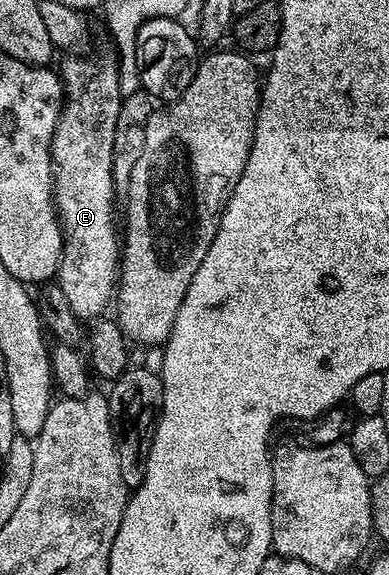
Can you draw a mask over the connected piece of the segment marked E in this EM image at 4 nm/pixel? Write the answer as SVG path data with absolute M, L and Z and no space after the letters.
M77 55L74 59L65 59L59 66L61 84L65 90L65 105L61 109L61 116L55 125L55 133L51 137L51 161L53 162L53 205L57 209L57 221L61 224L61 235L65 240L61 246L61 260L57 263L55 284L63 291L67 304L82 321L94 321L106 314L105 306L112 304L115 299L115 288L119 283L119 219L113 216L113 202L119 199L119 192L115 189L111 177L111 145L115 145L115 117L119 117L119 105L122 101L121 90L119 89L119 73L116 62L109 59L84 59Z

